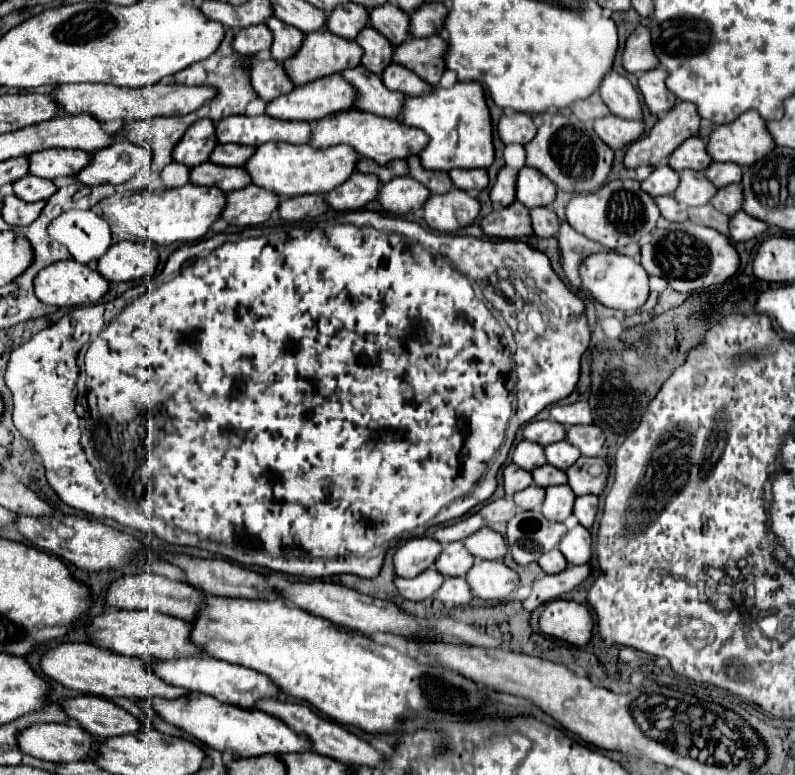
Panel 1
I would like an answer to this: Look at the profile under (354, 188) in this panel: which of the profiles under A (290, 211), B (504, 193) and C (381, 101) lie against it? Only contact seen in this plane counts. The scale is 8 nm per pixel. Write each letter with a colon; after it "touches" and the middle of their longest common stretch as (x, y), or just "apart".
A: touches (327, 202)
B: apart
C: apart

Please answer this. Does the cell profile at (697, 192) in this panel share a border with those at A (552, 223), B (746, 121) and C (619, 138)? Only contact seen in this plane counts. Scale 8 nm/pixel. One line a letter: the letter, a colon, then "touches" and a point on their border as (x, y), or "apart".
A: apart
B: apart
C: apart

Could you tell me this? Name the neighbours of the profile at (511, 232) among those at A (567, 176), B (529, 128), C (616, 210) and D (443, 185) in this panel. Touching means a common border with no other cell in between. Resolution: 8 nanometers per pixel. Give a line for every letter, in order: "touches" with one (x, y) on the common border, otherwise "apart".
A: apart
B: apart
C: apart
D: apart

